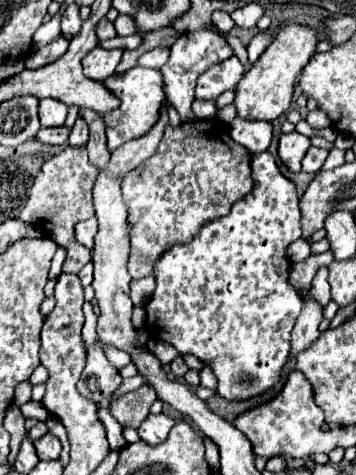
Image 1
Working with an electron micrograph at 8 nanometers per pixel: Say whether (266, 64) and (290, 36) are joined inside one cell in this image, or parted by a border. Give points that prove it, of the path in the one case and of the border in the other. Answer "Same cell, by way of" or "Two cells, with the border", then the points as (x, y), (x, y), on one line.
Same cell, by way of (280, 53)

